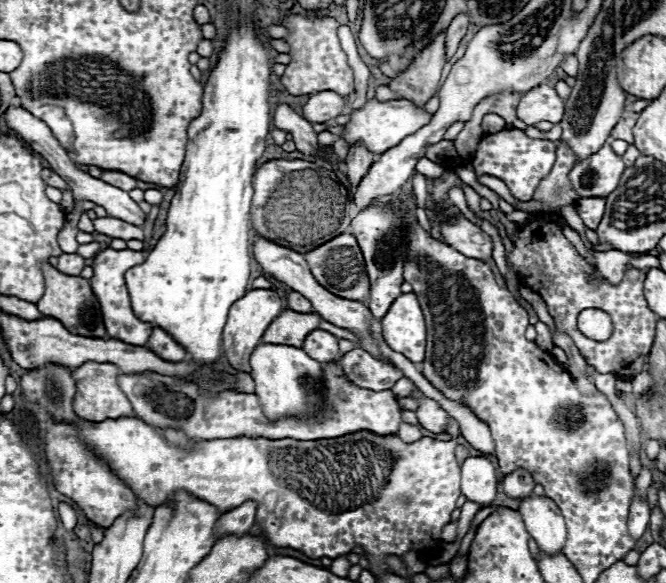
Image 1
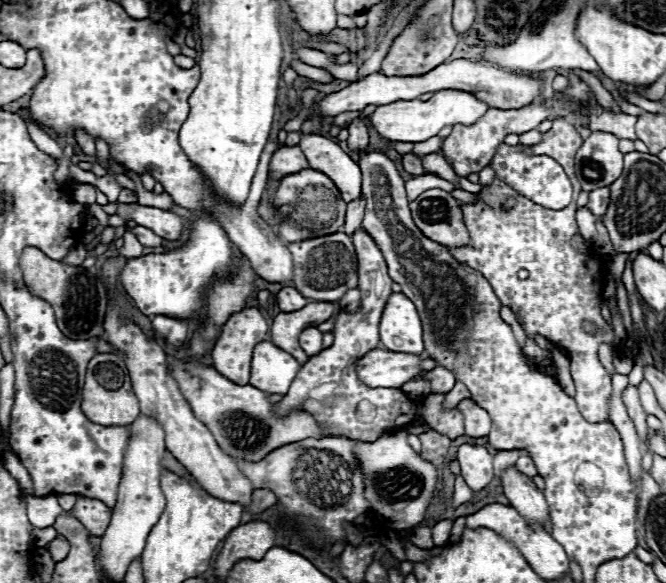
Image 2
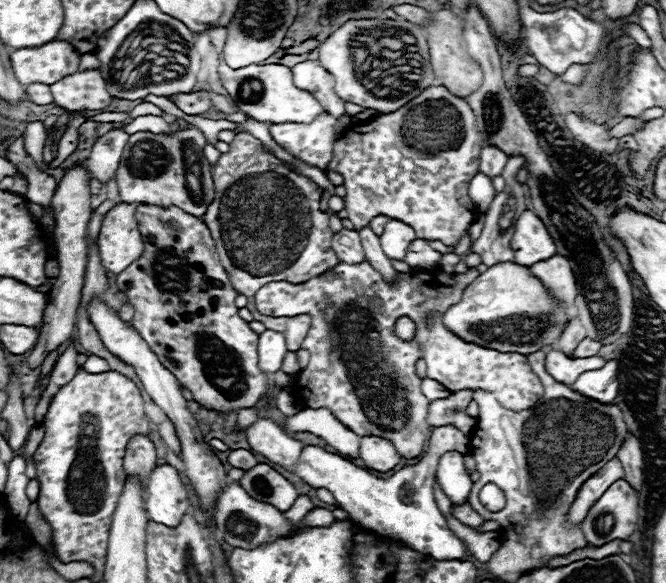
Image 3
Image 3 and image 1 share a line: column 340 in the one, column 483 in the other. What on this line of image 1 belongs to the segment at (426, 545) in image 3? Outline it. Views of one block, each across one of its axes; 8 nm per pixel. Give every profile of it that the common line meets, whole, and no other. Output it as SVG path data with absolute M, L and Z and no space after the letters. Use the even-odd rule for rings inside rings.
M486 456L468 458L462 464L462 494L470 502L480 504L482 508L492 506L496 498L496 486L496 472Z

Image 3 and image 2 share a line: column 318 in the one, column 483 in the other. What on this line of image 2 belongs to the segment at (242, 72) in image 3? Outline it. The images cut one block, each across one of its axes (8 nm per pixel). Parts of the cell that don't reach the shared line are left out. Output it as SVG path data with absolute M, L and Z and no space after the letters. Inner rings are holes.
M440 90L430 100L408 100L408 102L392 102L388 106L378 106L370 120L374 120L374 128L380 136L392 142L424 142L436 136L448 124L474 124L488 110L484 102L476 96L462 90Z

